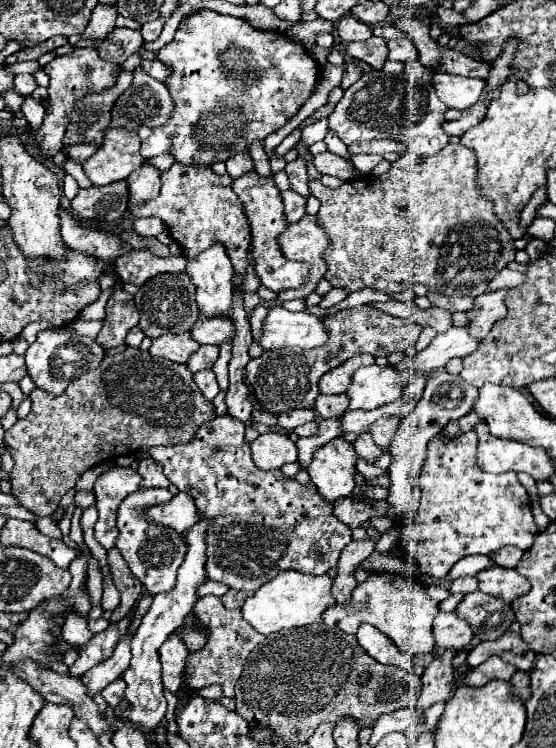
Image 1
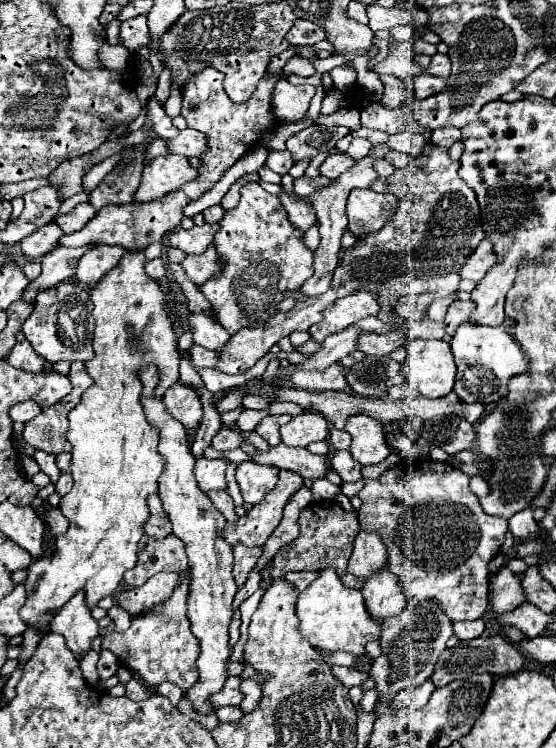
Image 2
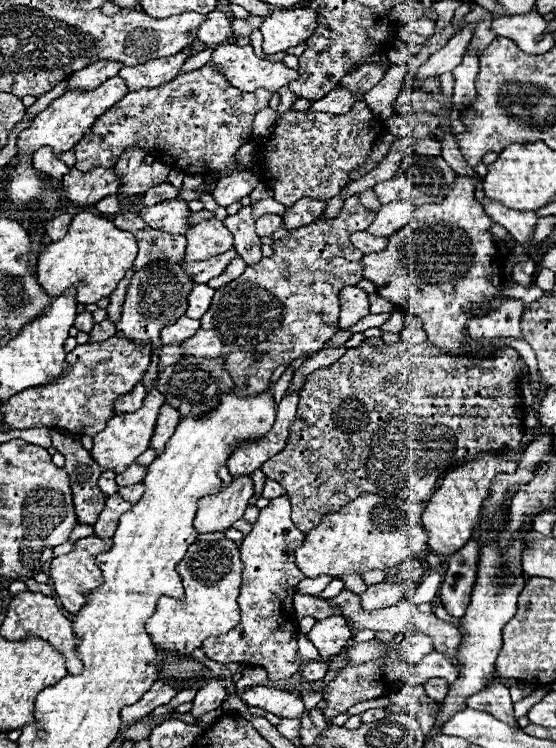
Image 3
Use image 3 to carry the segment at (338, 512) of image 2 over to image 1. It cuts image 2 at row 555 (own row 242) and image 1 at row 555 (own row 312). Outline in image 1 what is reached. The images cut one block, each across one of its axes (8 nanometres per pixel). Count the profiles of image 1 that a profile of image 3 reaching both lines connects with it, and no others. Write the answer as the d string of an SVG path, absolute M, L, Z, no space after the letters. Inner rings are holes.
M218 416L204 422L194 440L188 444L174 446L154 446L150 448L152 458L162 464L164 474L180 492L186 492L196 502L200 520L216 520L208 528L206 538L206 572L208 580L222 582L234 590L254 592L264 582L272 580L280 570L298 570L304 574L326 574L330 568L336 568L342 548L352 542L352 530L334 518L332 504L322 500L314 484L298 484L292 478L286 478L282 470L264 472L254 466L250 456L250 444L244 440L244 424L230 416Z

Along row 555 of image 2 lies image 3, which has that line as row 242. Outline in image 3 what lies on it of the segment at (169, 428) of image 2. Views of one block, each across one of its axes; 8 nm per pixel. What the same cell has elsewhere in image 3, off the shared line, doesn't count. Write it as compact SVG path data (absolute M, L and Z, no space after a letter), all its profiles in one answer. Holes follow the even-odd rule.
M217 219L204 220L191 226L186 238L184 262L208 260L232 246L232 234L228 232L223 222Z

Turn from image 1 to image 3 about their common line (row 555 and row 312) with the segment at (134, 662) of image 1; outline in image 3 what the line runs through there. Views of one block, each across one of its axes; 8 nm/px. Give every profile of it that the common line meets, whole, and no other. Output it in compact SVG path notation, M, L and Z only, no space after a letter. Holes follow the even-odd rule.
M196 284L192 294L188 296L188 310L186 310L186 316L190 318L202 318L204 312L208 310L210 302L212 302L212 296L214 296L214 288L206 286L206 284Z

